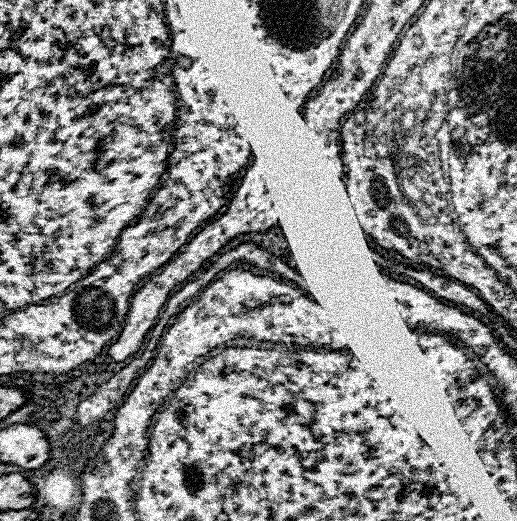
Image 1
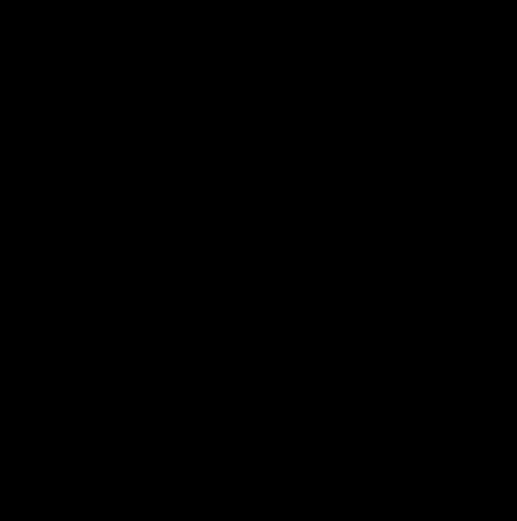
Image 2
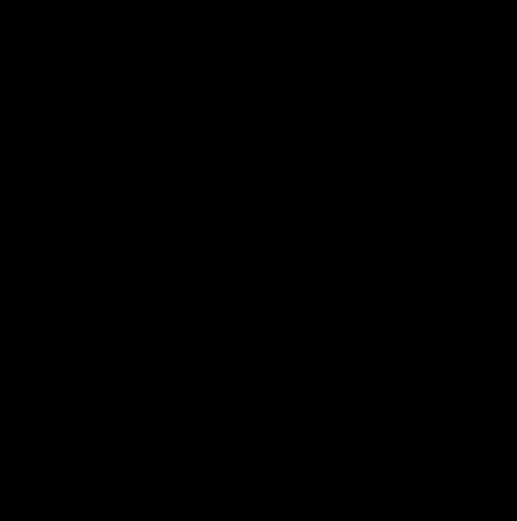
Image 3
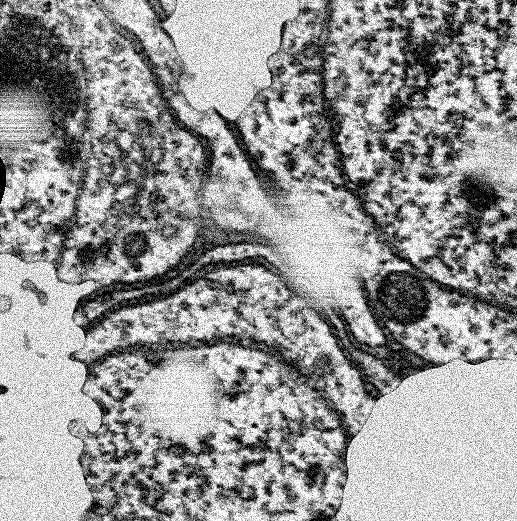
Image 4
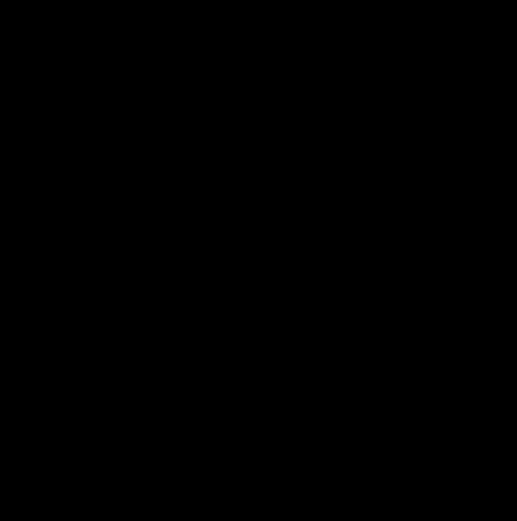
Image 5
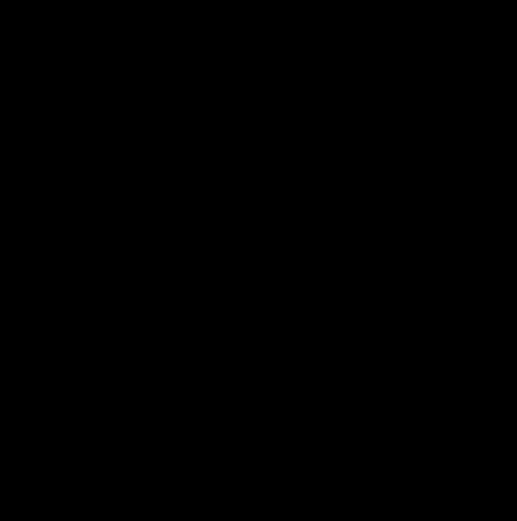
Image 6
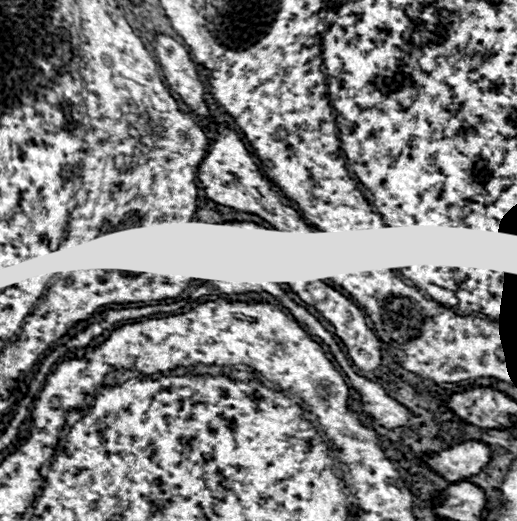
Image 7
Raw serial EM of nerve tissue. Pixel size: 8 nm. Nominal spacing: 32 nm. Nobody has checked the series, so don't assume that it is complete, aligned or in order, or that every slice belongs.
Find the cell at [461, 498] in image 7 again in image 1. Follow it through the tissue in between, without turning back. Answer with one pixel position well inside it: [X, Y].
[10, 492]

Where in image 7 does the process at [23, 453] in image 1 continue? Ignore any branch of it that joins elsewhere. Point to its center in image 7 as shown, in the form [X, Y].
[466, 459]

